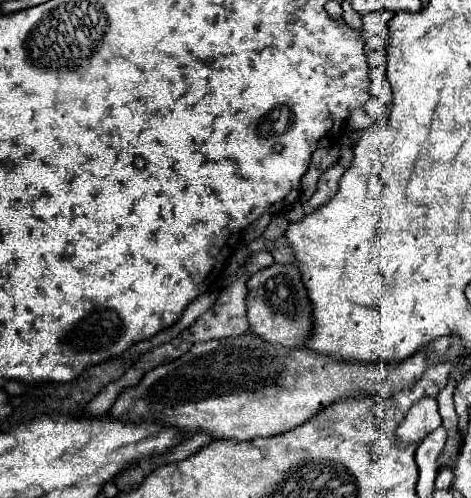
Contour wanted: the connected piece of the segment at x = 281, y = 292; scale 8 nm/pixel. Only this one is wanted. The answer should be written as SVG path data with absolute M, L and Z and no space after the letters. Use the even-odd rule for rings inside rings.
M271 264L247 280L247 320L251 330L271 344L281 344L289 348L303 348L311 334L311 304L307 290L301 284L301 274L297 278L295 264Z

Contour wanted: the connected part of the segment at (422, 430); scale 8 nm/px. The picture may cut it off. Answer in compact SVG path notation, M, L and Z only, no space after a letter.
M419 400L407 412L403 426L399 426L399 440L403 444L419 444L427 434L441 426L437 400Z

